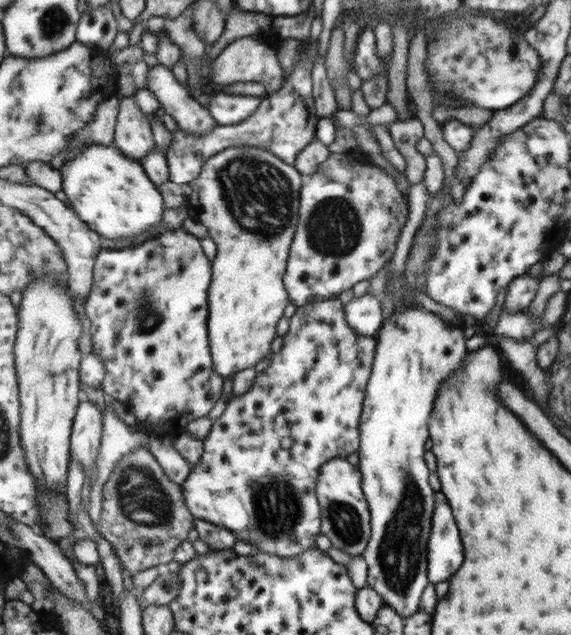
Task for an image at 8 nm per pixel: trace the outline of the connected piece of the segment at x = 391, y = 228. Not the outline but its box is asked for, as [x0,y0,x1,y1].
[285,149,411,306]

